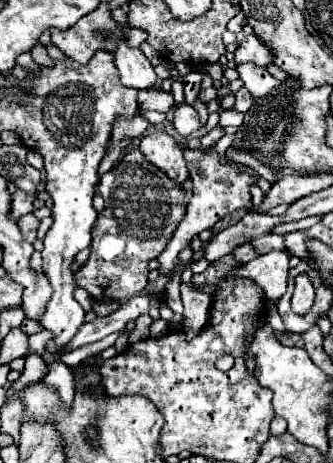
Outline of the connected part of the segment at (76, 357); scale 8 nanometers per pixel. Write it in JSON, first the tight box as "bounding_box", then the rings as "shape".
{"bounding_box":[61,333,121,366],"shape":[[[113,333],[95,343],[87,344],[71,352],[67,352],[61,356],[61,361],[68,366],[76,366],[88,357],[96,354],[101,354],[102,351],[110,346],[113,346],[121,333]]]}

